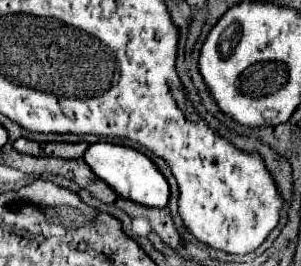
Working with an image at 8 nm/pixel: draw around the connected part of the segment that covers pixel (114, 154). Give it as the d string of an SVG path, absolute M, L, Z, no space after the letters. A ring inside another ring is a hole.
M95 143L89 145L89 149L83 155L85 163L89 165L89 169L101 179L105 181L117 195L139 203L143 207L153 207L153 209L163 209L169 201L169 185L165 181L165 177L159 173L159 169L139 151L129 149L129 147L121 147L121 145L111 145L111 143Z

